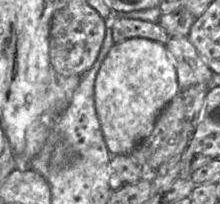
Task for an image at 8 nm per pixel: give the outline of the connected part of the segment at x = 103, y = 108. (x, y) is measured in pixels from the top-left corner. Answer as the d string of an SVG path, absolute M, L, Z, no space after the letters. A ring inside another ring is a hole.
M139 37L114 44L95 81L95 109L110 154L129 154L152 133L160 113L179 94L175 64L166 45Z

